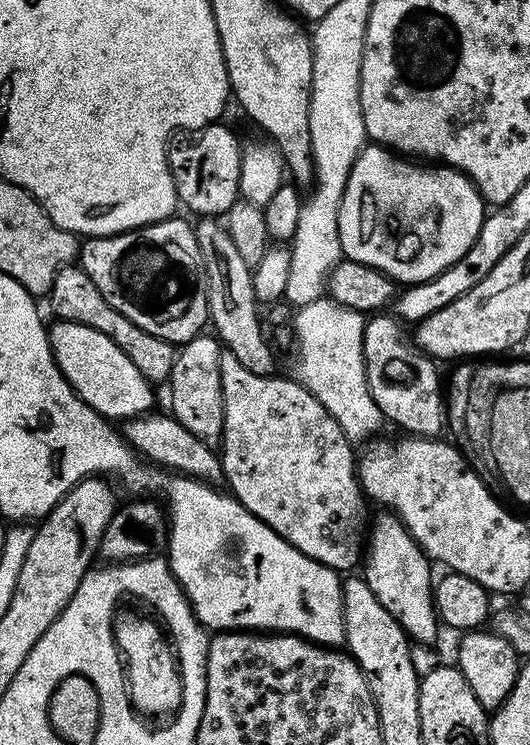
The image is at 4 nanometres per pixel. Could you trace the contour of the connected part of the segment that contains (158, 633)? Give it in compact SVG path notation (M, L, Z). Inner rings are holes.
M117 611L112 621L112 633L120 663L124 666L124 683L133 708L144 718L171 718L179 712L182 702L180 665L165 629L151 615L148 616L140 612Z

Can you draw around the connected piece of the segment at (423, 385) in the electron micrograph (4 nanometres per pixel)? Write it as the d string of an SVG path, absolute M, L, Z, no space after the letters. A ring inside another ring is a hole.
M376 314L364 325L364 365L370 394L384 415L385 421L405 428L405 433L425 438L436 438L446 428L446 400L442 395L442 376L436 373L437 361L424 355L406 333L405 325L391 314Z

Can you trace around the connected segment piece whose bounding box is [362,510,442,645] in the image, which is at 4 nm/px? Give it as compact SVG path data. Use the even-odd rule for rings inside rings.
M390 510L377 511L377 516L368 532L366 540L366 557L364 560L364 572L362 578L373 590L374 596L378 598L382 606L390 611L391 616L403 626L403 630L408 634L409 639L415 643L431 644L436 640L436 635L442 630L441 621L438 619L434 605L434 577L432 578L431 561L416 544L416 540L405 530L404 524L396 513Z

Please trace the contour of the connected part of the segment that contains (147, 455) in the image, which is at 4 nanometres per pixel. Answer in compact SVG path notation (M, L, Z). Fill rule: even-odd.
M171 414L156 415L134 416L130 420L123 421L122 435L133 450L145 461L176 474L190 476L201 482L224 480L224 465L221 464L219 455L209 444L198 442L198 438L194 438L194 434L190 434L190 430L186 430L186 426L179 424Z

